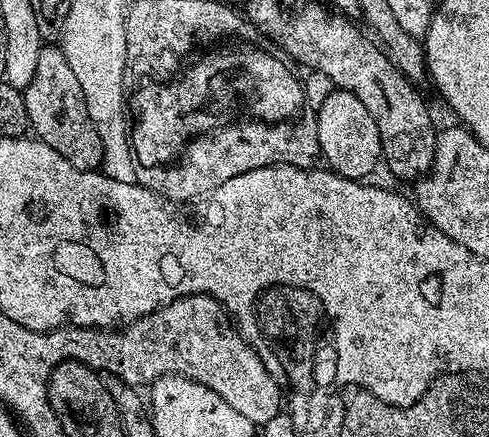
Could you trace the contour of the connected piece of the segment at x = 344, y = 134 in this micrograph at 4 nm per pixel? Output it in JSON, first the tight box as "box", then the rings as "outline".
{"box":[315,89,382,181],"outline":[[[333,89],[330,92],[330,95],[318,107],[315,107],[318,123],[318,139],[321,146],[320,158],[324,162],[329,162],[326,164],[336,171],[338,175],[358,181],[368,180],[370,178],[368,175],[376,169],[377,163],[379,167],[379,164],[382,162],[379,125],[375,125],[375,117],[371,117],[371,113],[367,113],[366,107],[363,106],[363,101],[359,101],[359,97],[355,97],[355,93],[340,89]]]}

